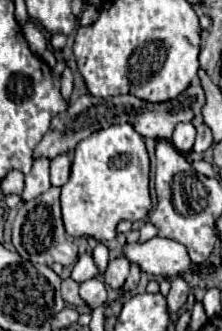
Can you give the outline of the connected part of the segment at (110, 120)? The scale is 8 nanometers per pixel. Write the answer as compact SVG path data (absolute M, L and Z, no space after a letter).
M193 81L177 99L167 101L167 103L147 103L141 101L133 95L117 95L117 97L93 97L93 95L81 95L75 103L69 103L65 113L59 113L53 117L49 131L45 137L39 141L37 149L33 151L33 159L37 157L47 157L55 159L61 153L73 151L79 141L89 137L91 133L105 129L115 123L131 123L135 131L143 137L153 137L153 139L171 139L173 129L177 123L191 123L197 115L201 115L201 105L205 105L205 93L201 89L199 81Z

